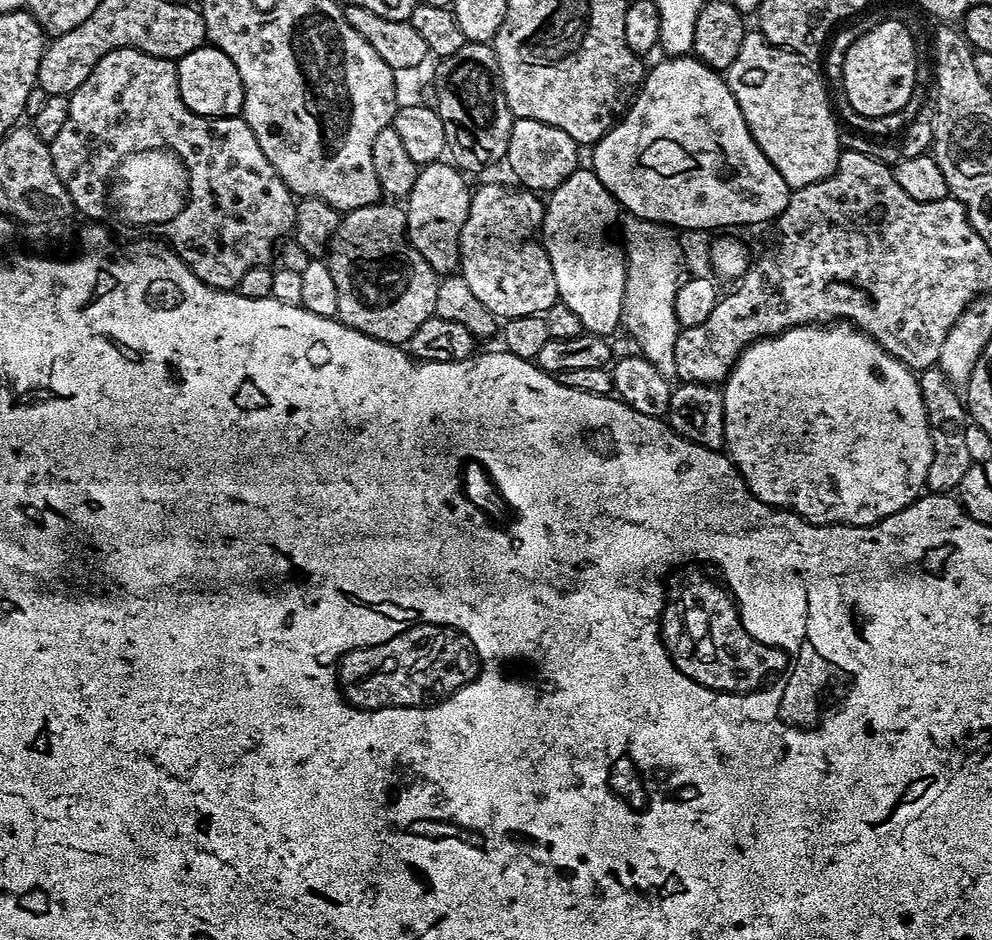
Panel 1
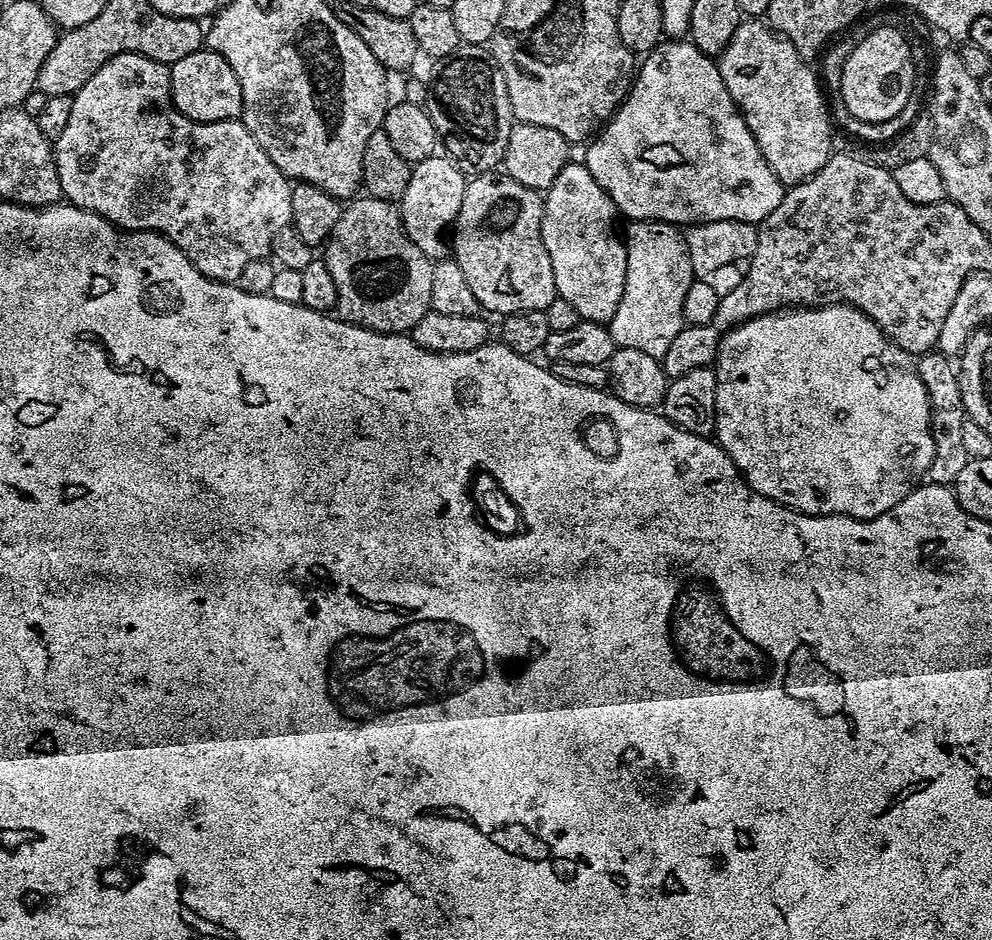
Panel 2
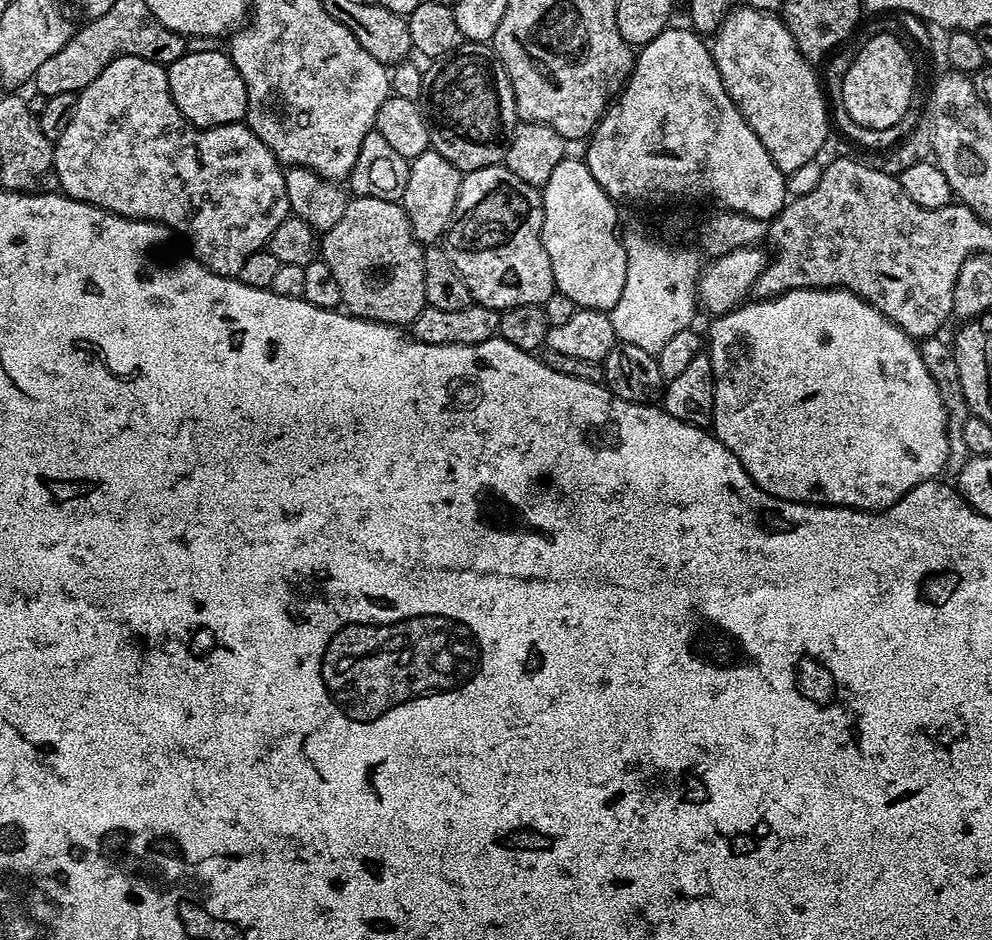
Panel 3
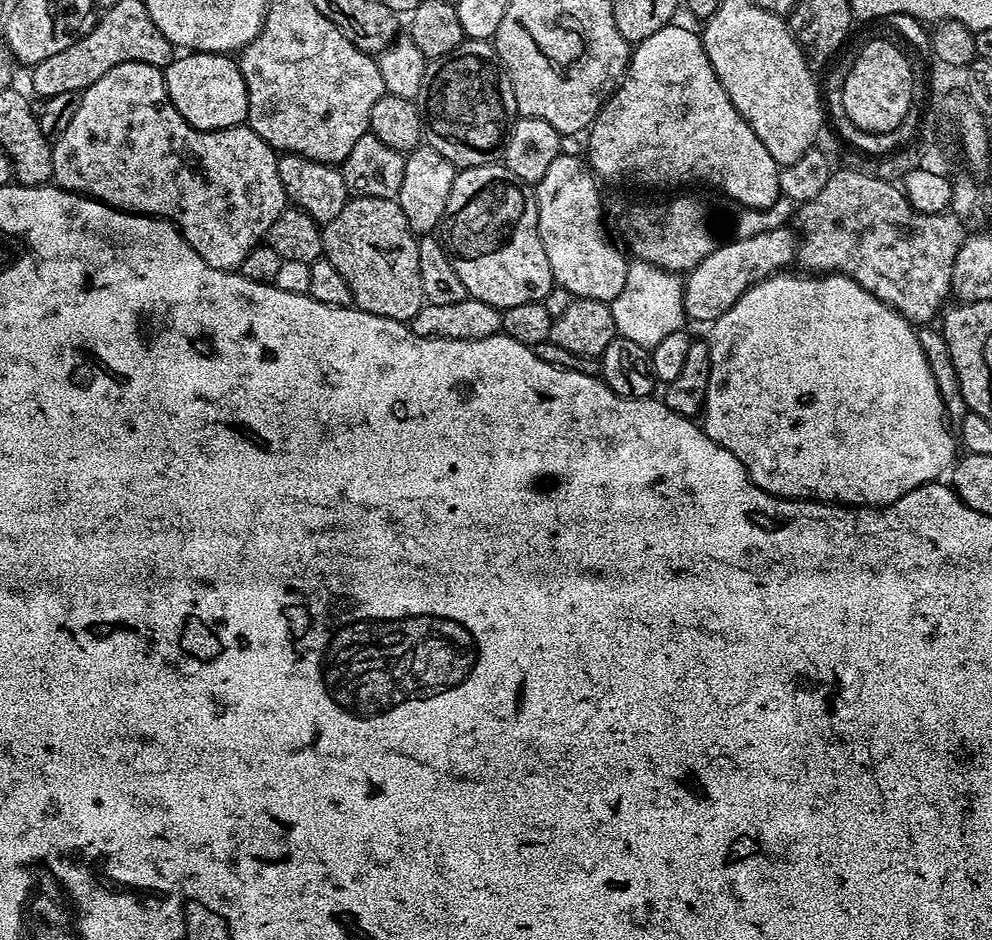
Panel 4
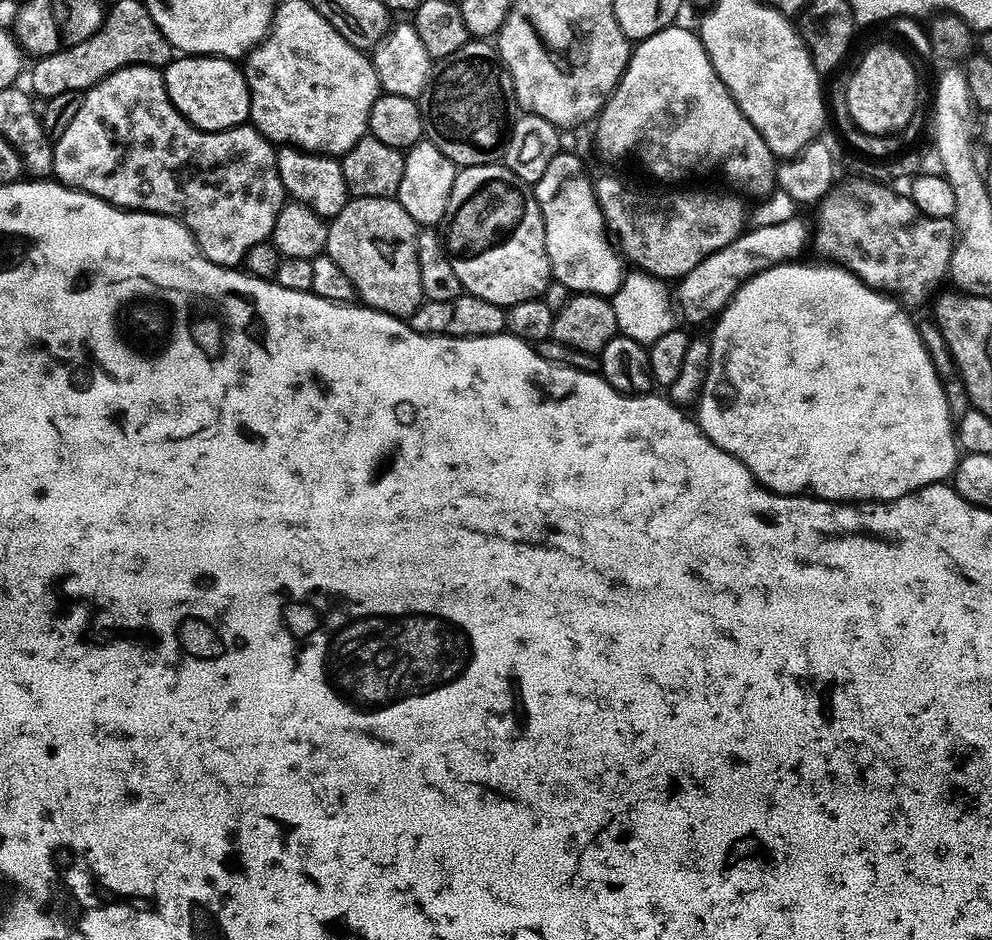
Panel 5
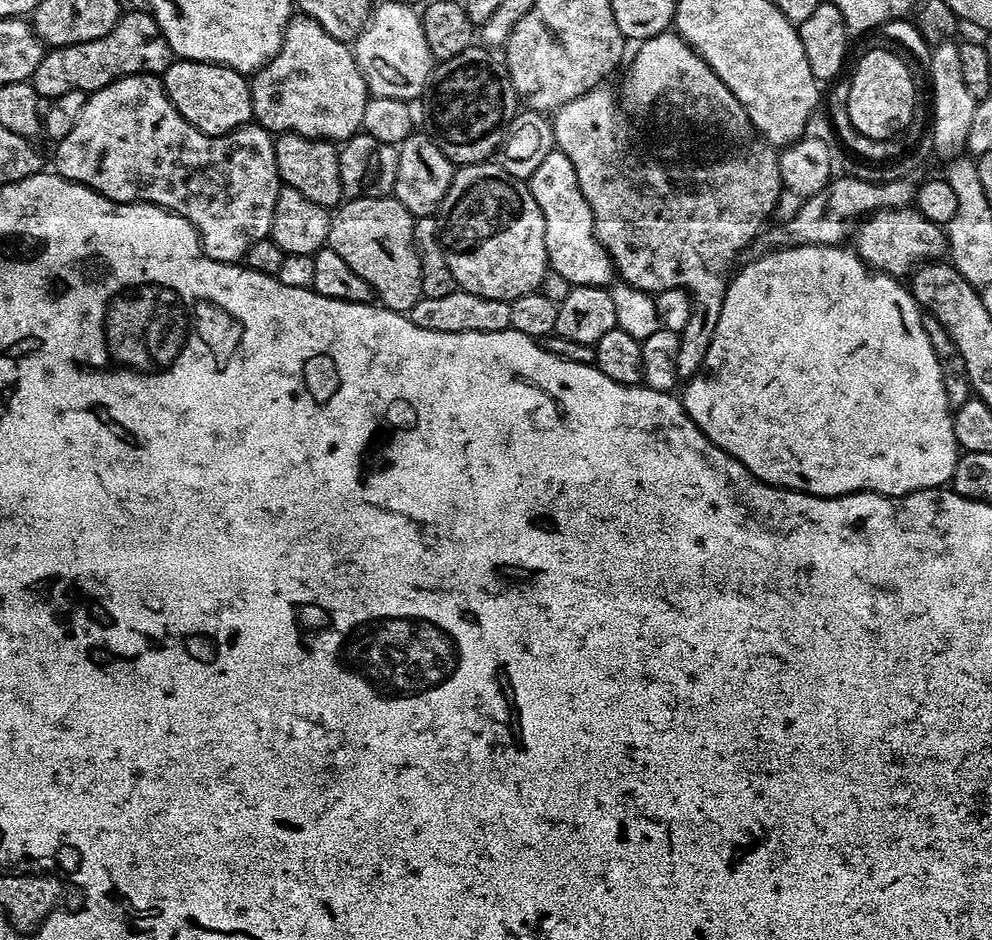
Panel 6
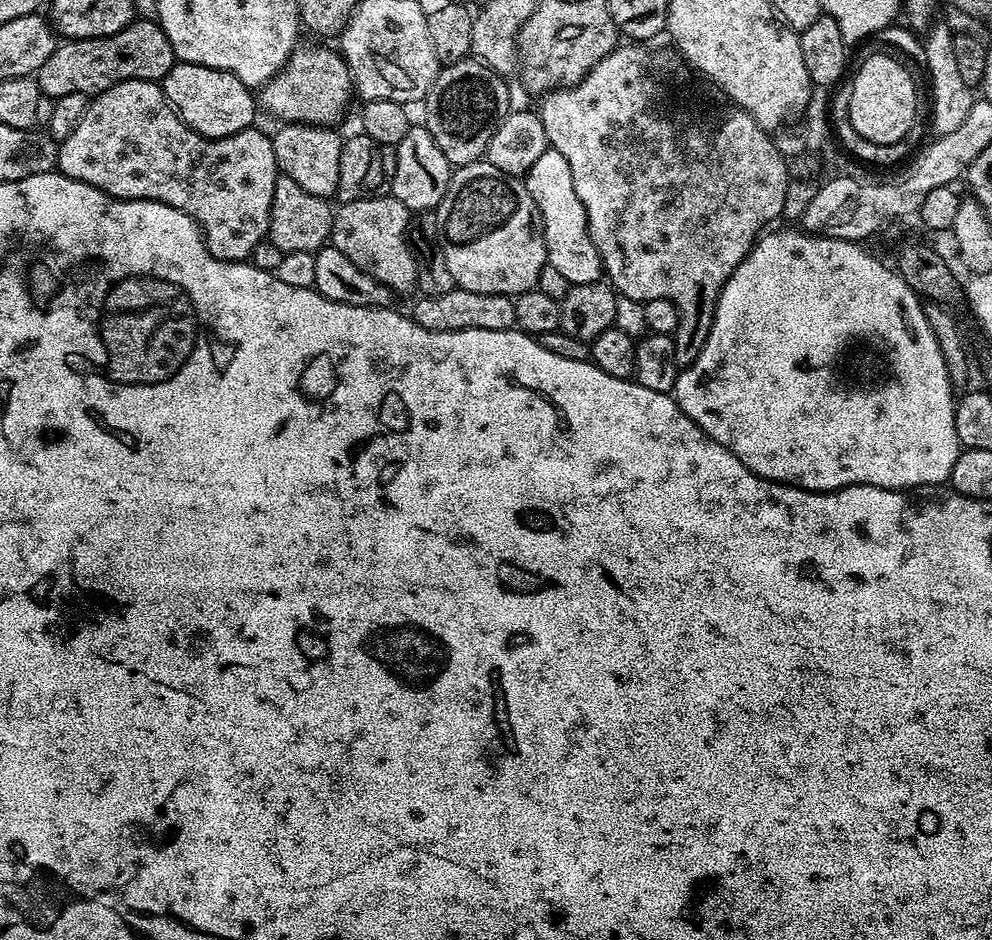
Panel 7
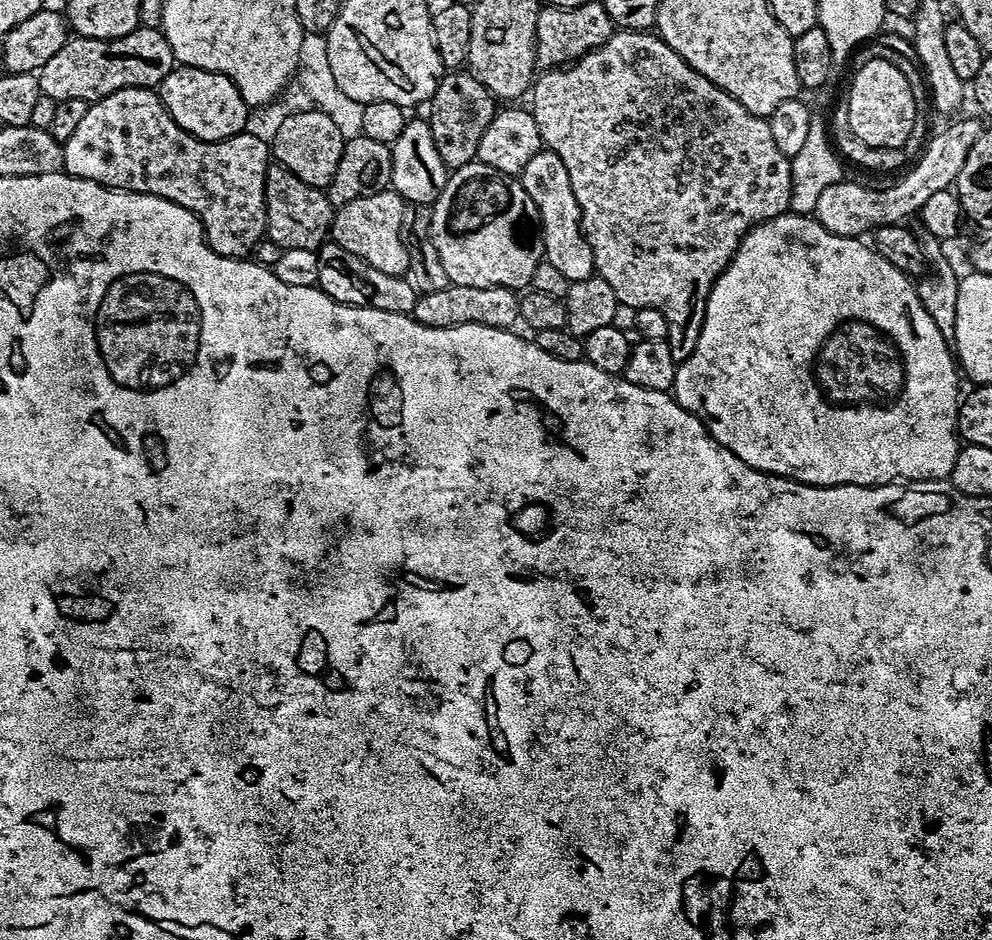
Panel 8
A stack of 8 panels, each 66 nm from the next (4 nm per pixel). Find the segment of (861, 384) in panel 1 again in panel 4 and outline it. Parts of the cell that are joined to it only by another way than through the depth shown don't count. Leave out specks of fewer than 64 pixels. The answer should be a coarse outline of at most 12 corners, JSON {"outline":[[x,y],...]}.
{"outline":[[777,274],[710,328],[704,433],[771,496],[954,464],[917,329]]}

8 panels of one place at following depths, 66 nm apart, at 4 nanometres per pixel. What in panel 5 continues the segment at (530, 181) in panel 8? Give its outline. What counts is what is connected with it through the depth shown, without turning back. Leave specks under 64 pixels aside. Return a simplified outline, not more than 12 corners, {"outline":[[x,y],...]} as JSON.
{"outline":[[567,150],[534,195],[553,280],[611,298],[626,268]]}

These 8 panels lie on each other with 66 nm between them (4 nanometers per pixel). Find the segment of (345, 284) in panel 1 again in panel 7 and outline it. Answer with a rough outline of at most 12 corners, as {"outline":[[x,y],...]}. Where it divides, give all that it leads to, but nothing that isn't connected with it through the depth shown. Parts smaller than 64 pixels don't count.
{"outline":[[391,194],[340,204],[331,247],[393,294],[420,264],[407,206]]}

